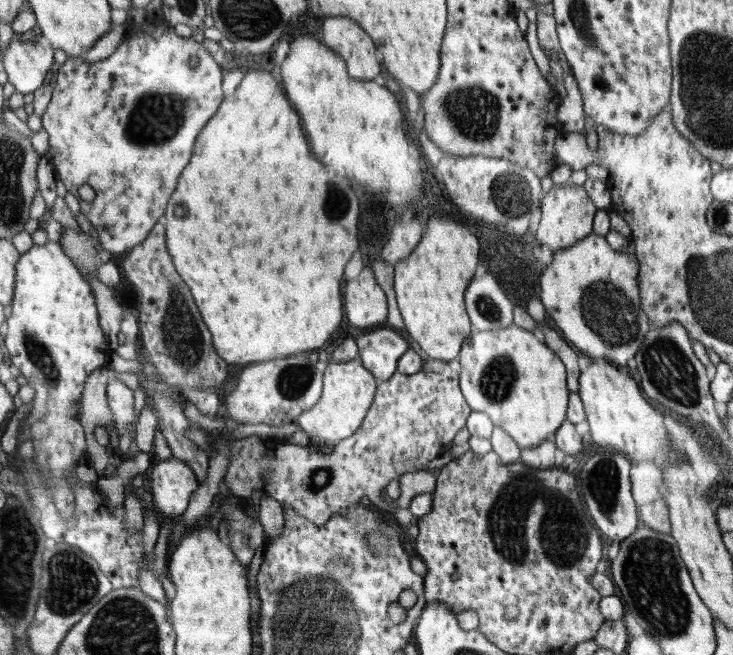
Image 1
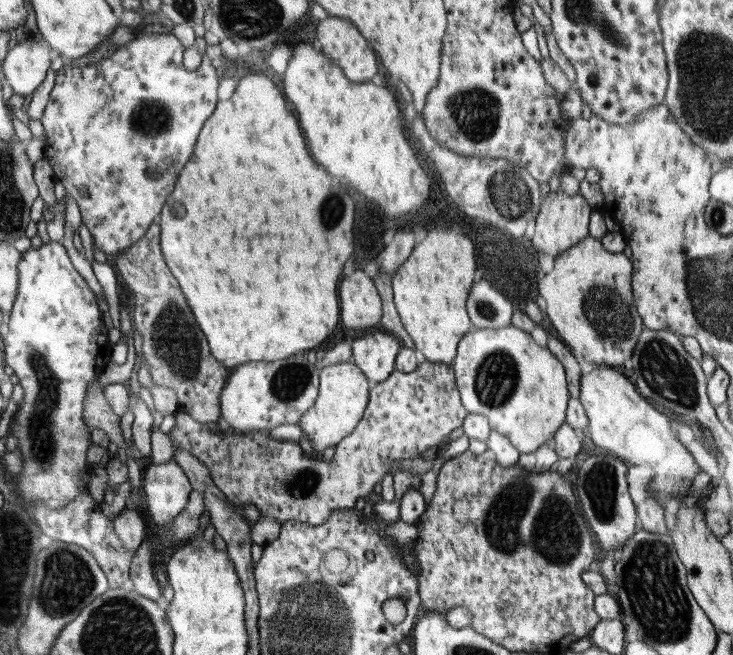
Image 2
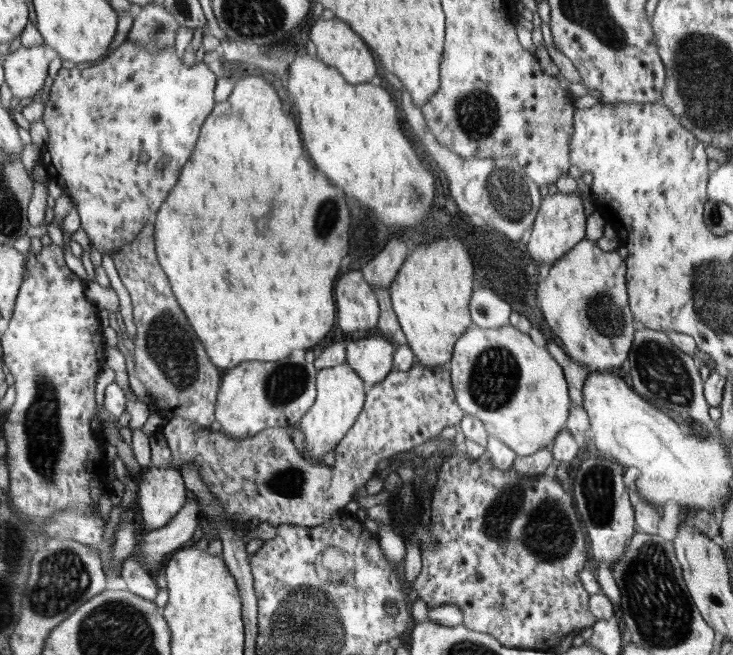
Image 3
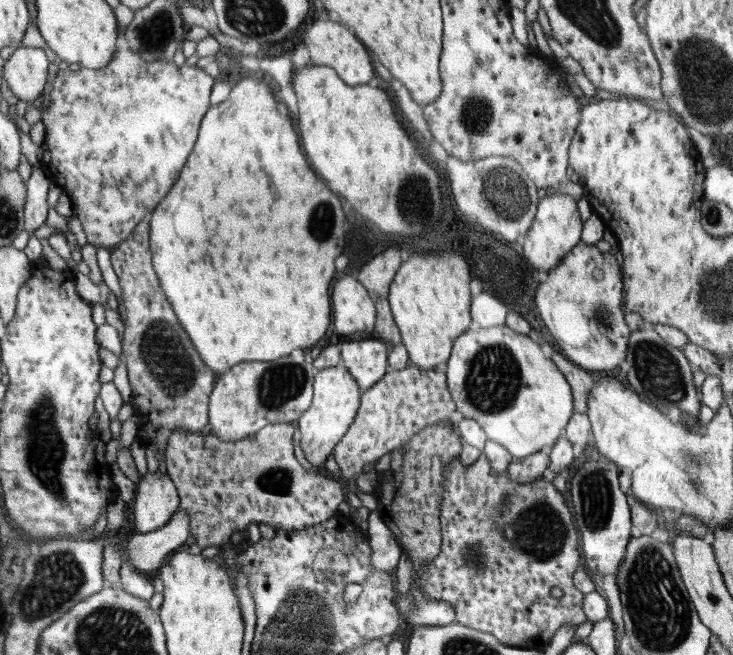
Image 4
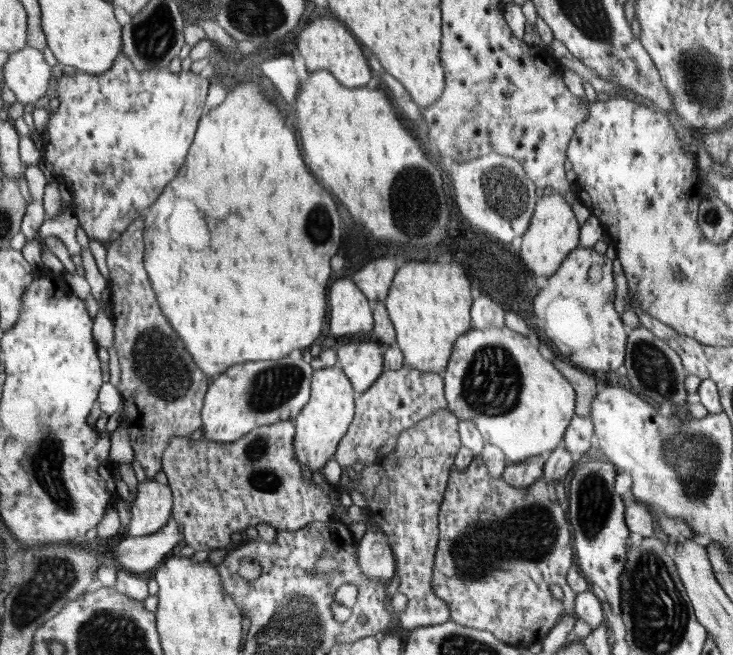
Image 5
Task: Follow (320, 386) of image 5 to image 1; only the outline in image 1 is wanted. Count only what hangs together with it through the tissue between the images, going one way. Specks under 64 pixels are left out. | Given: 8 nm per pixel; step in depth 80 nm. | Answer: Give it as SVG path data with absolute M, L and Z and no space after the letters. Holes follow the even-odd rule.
M361 358L347 361L330 361L323 372L323 391L318 402L302 412L297 418L298 428L307 432L311 443L317 446L321 441L335 445L339 440L352 436L360 428L375 397L379 380L364 368Z

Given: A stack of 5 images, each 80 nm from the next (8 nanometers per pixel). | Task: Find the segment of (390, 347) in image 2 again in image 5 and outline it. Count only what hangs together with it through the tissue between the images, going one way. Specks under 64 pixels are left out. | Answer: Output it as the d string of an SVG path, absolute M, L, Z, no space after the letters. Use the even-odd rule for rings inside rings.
M379 342L347 343L338 347L337 362L351 380L356 395L362 394L382 374L384 347Z

